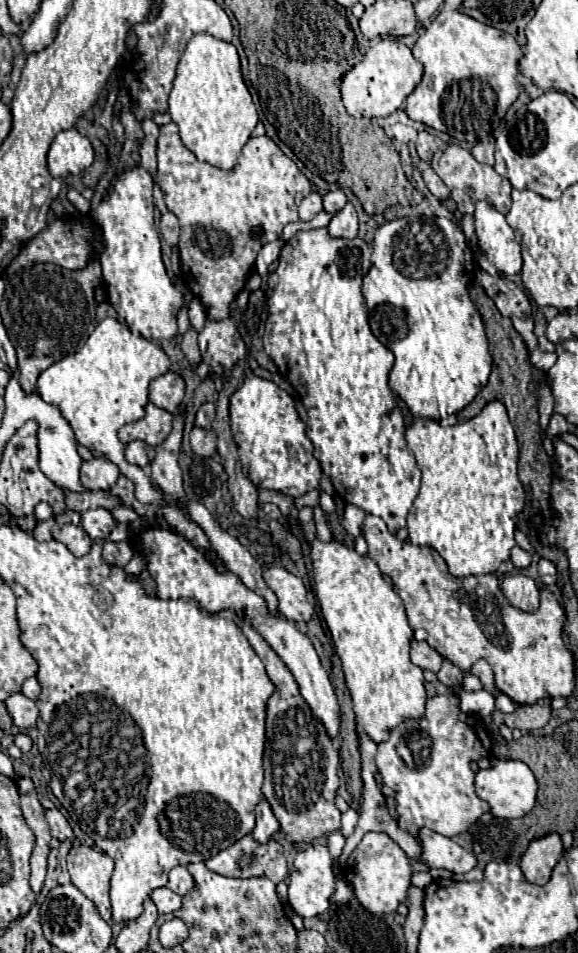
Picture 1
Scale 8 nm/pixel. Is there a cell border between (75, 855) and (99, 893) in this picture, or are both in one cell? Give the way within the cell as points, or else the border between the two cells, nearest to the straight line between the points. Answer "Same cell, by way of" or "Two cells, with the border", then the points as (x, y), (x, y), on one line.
Same cell, by way of (92, 871)

